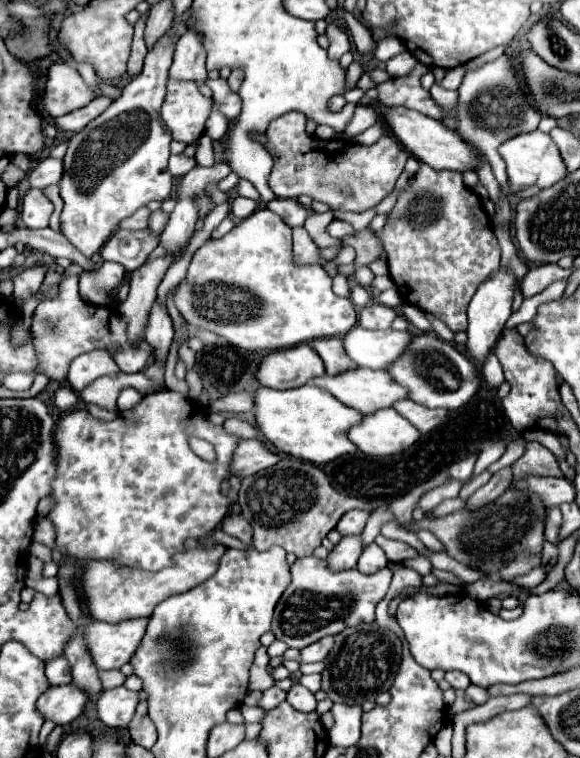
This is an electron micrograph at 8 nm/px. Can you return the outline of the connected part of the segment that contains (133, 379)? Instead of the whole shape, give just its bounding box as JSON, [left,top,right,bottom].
[79,372,153,412]

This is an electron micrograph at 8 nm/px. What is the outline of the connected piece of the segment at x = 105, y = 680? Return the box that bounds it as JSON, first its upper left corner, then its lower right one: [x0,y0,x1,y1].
[99,670,126,689]

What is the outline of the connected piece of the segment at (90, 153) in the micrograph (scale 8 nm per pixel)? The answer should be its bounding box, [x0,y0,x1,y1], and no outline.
[59,36,173,258]

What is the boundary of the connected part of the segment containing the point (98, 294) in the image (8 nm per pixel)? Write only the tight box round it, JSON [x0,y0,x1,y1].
[79,262,125,305]

